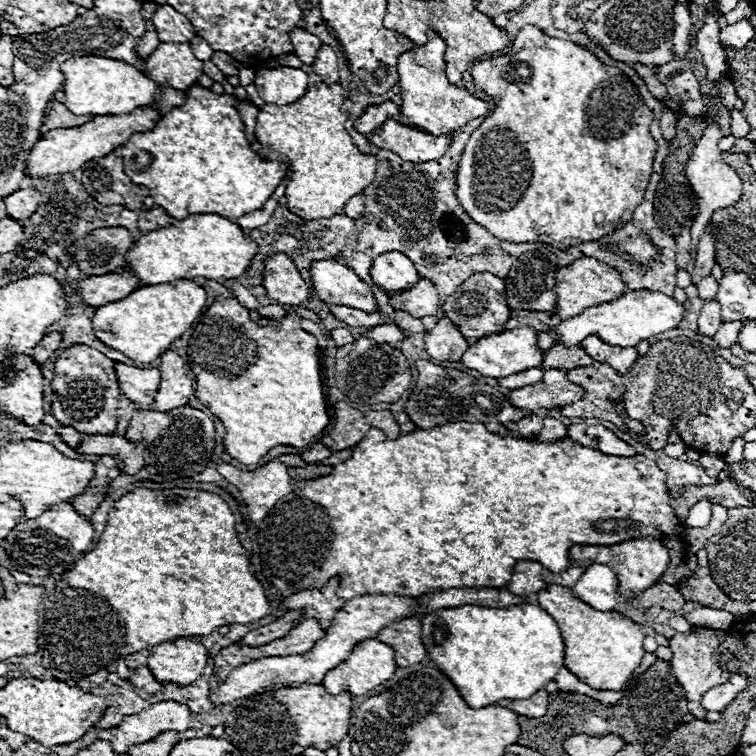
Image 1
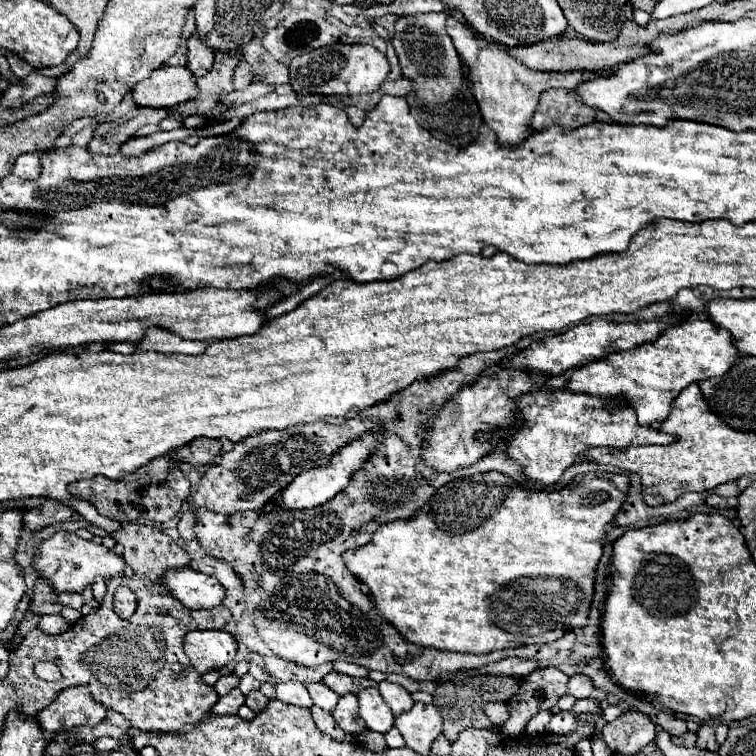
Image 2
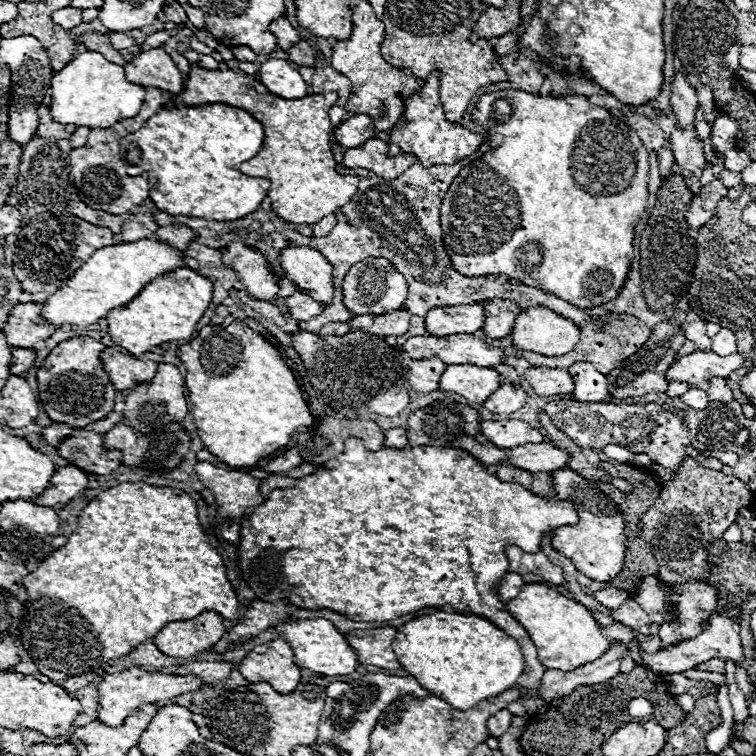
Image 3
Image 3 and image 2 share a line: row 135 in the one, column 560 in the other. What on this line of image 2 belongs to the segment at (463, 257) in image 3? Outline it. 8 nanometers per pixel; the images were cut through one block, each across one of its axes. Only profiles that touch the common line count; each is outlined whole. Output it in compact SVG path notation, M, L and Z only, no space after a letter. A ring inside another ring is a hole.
M500 472L476 474L476 476L460 478L456 482L446 484L444 490L440 492L440 504L426 502L424 508L420 508L412 518L394 520L394 522L380 526L368 544L364 544L356 550L346 550L342 554L342 560L344 560L346 568L370 588L370 596L372 596L372 602L374 602L378 616L382 616L388 624L392 624L402 634L402 638L412 644L448 650L448 652L486 654L492 650L504 650L504 648L512 648L512 646L554 642L566 630L580 628L588 622L588 610L590 610L590 602L592 602L592 594L594 594L594 570L596 570L596 564L602 556L606 524L610 524L614 514L620 510L624 498L626 498L626 492L628 492L628 478L622 474L590 472L590 474L584 474L582 478L578 478L576 482L572 482L570 488L560 488L560 490L526 490L526 488L518 486L512 478L508 478Z

